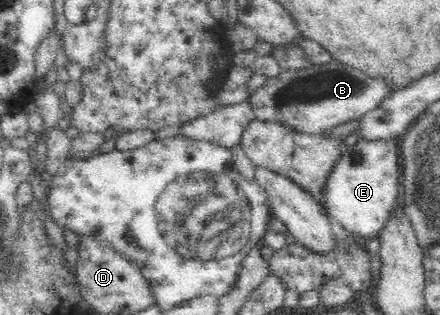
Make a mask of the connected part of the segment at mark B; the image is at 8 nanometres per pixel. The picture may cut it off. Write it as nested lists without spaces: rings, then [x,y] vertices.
[[[335,59],[325,64],[309,65],[295,70],[281,69],[275,76],[270,76],[265,84],[258,86],[246,100],[249,103],[254,120],[261,122],[282,122],[297,134],[325,134],[327,130],[341,126],[350,120],[358,120],[366,112],[375,110],[390,90],[380,78],[371,78],[364,72],[345,66]]]

